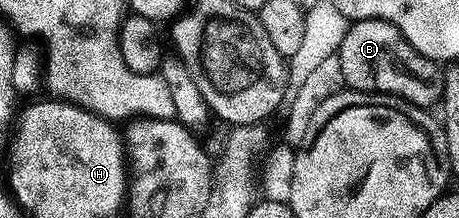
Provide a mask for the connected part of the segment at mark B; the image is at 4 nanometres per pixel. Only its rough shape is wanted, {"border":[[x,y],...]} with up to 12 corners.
{"border":[[355,21],[337,55],[345,85],[423,108],[443,67],[391,22]]}

